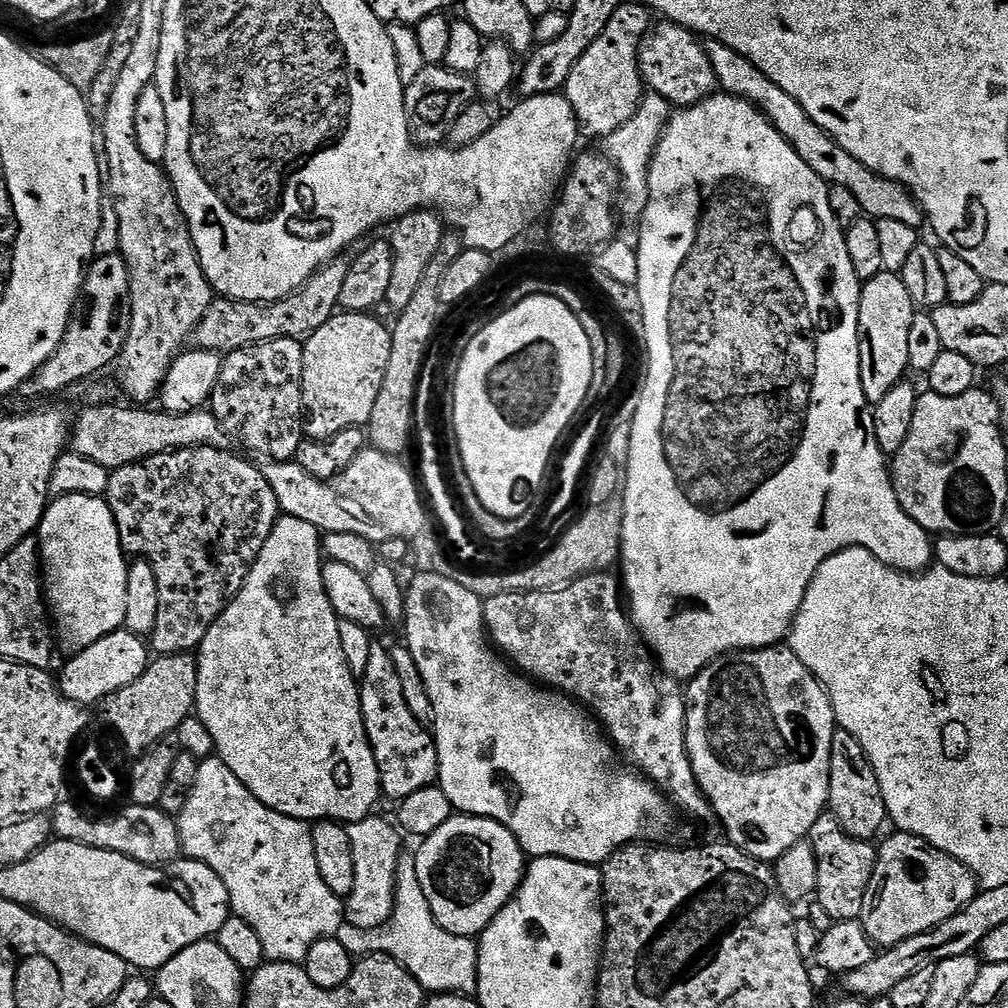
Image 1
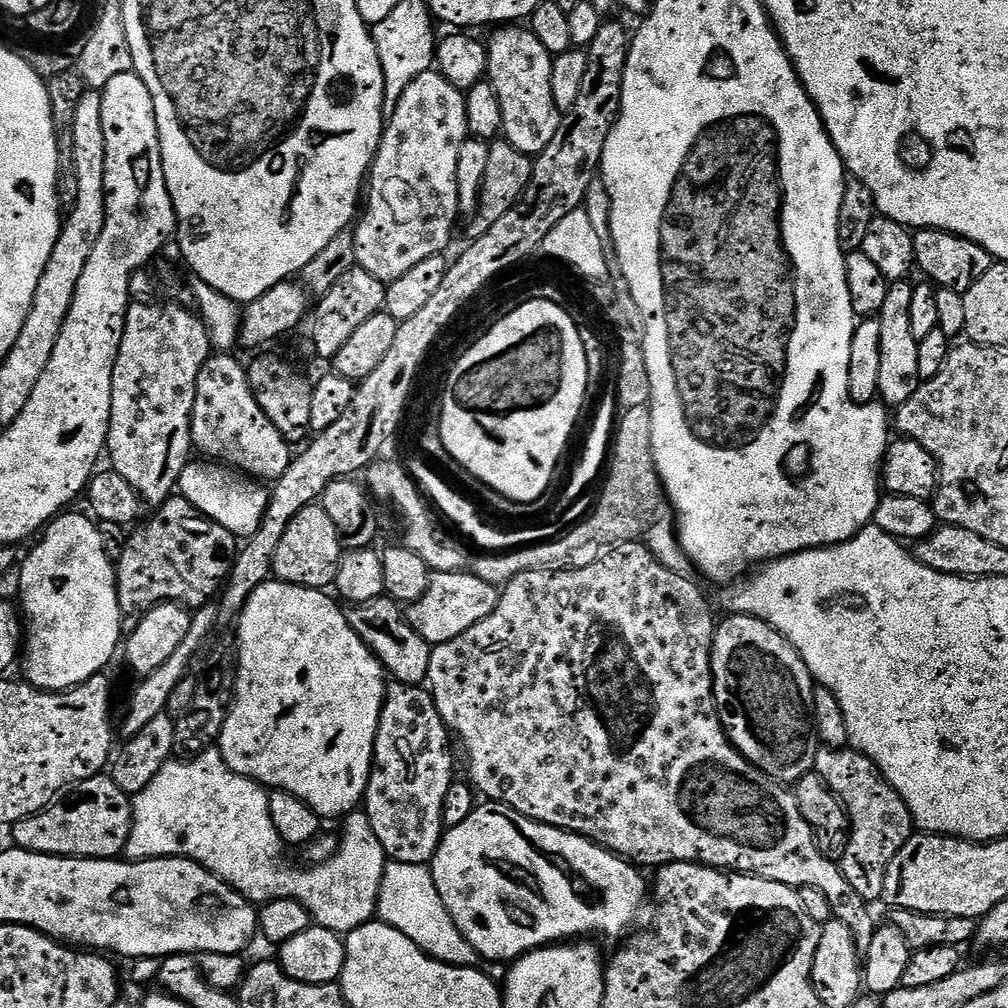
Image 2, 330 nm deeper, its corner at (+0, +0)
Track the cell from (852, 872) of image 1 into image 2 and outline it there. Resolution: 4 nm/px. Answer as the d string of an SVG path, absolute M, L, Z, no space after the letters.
M822 746L816 752L815 775L821 776L826 786L844 804L850 818L850 846L846 846L846 854L838 861L842 874L850 886L862 898L869 902L883 901L886 886L886 870L890 862L906 846L906 842L914 834L912 815L902 802L898 790L890 786L890 782L874 766L866 754L857 752L851 746L829 748Z

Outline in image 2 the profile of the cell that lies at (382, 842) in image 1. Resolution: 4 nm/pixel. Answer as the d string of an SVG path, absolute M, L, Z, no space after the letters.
M209 750L185 760L173 758L154 774L154 782L132 800L132 829L123 855L131 861L156 860L160 856L182 856L193 860L251 900L253 905L263 906L278 898L296 900L306 906L319 927L337 934L347 934L369 923L376 916L386 857L382 842L378 842L369 831L366 813L362 810L348 813L346 823L353 832L352 840L341 839L336 853L325 864L292 868L291 862L284 857L284 839L278 830L274 830L268 798L269 793L255 780L230 771L218 750Z

